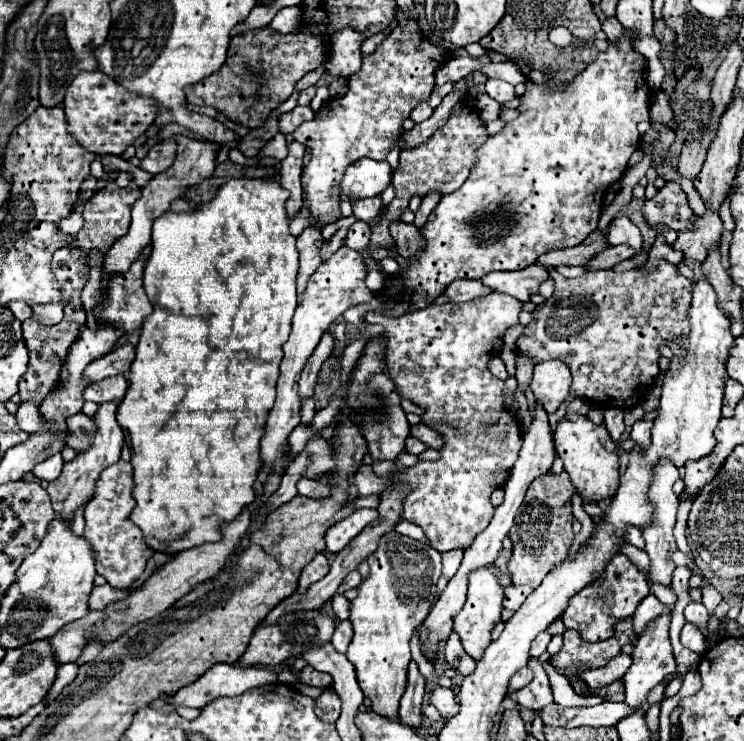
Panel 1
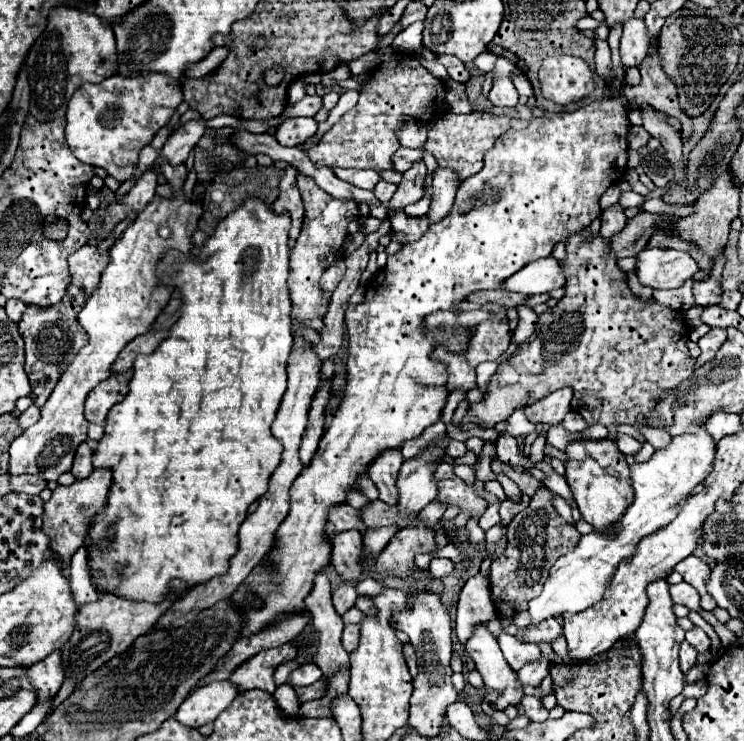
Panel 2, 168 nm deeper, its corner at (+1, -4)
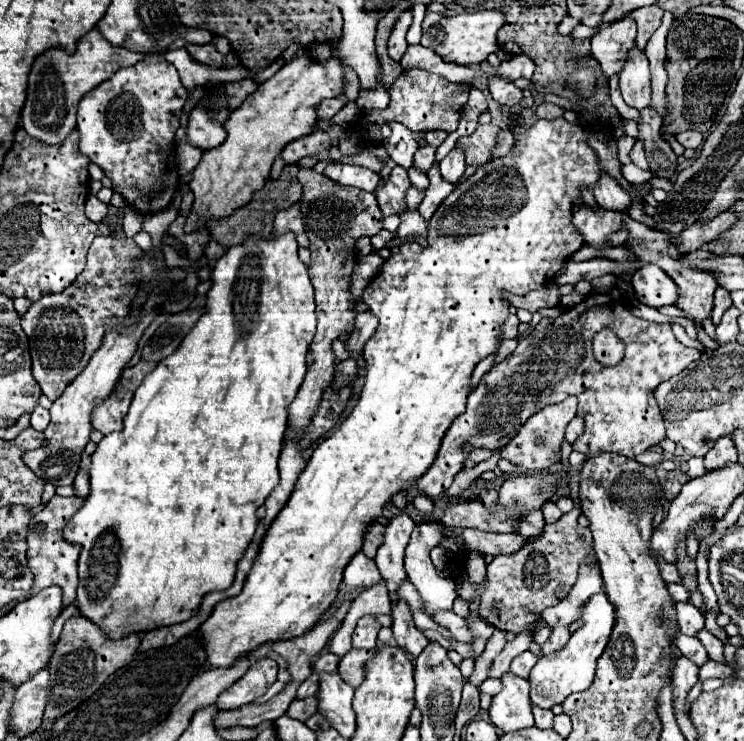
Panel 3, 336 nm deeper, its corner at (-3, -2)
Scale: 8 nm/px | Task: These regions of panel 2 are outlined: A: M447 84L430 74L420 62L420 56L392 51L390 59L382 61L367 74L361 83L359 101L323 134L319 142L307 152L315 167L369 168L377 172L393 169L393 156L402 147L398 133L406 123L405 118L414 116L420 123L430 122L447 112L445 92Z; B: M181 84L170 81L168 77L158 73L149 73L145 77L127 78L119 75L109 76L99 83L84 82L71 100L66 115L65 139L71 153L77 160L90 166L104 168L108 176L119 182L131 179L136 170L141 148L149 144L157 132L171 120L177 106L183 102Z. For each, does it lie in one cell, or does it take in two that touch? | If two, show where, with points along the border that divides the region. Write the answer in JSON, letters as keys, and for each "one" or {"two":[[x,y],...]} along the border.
{"A":"one","B":"one"}

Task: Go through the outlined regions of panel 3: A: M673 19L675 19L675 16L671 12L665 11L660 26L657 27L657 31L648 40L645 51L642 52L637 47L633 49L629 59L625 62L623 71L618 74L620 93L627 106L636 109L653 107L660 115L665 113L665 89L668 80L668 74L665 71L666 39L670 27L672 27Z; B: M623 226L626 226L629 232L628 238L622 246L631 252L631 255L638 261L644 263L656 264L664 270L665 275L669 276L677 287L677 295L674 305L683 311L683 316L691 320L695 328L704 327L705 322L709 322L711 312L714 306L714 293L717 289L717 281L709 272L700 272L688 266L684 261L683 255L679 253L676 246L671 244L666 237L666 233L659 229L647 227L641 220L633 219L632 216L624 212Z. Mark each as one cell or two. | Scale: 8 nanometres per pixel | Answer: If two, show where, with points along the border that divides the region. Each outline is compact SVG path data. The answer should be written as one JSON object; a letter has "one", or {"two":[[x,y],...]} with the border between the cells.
{"A":{"two":[[644,52],[649,64],[650,106]]},"B":"one"}

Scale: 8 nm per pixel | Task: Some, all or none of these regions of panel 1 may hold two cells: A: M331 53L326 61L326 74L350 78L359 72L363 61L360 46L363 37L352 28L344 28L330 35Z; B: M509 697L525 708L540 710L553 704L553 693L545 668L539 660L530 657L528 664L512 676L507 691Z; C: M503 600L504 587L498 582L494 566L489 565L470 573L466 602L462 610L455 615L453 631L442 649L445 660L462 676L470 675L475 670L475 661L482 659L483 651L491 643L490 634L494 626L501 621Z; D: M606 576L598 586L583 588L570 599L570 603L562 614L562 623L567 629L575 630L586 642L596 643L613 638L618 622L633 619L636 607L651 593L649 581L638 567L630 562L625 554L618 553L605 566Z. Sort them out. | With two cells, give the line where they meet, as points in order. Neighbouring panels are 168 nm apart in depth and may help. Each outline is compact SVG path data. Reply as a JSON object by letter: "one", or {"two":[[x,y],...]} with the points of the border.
{"A":"one","B":{"two":[[527,664],[533,672],[533,678],[520,689],[515,689],[508,694]]},"C":{"two":[[453,630],[459,638],[463,649],[475,660]]},"D":"one"}

